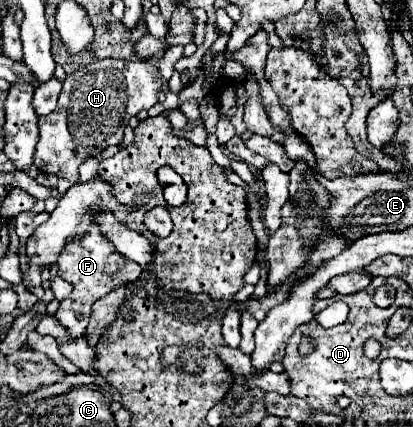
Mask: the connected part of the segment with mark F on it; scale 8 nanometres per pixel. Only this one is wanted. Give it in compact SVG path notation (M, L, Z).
M92 224L90 230L80 240L74 240L64 246L62 254L58 256L58 266L60 266L60 272L58 272L60 278L68 280L74 286L72 294L68 298L60 300L60 308L54 314L58 318L58 322L70 332L70 338L84 336L84 330L90 320L90 308L96 300L100 300L102 296L106 296L110 290L114 290L120 284L138 280L142 274L142 266L120 256L114 250L112 242L98 230L96 224Z

